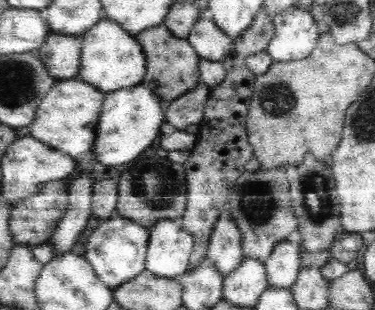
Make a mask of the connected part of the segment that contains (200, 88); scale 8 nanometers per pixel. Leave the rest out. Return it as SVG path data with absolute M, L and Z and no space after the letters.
M200 82L193 90L169 103L165 121L174 125L177 130L185 130L189 125L199 124L203 120L209 93L208 86Z

